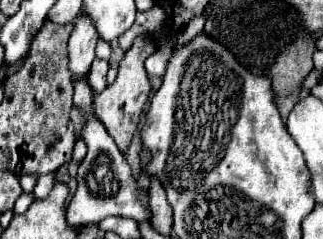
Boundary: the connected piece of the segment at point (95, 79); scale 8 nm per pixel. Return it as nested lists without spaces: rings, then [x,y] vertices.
[[[95,59],[93,61],[91,71],[89,71],[89,85],[91,85],[91,89],[95,93],[99,93],[99,91],[103,91],[107,87],[107,81],[105,81],[107,69],[109,69],[107,61],[101,61],[101,59]]]

